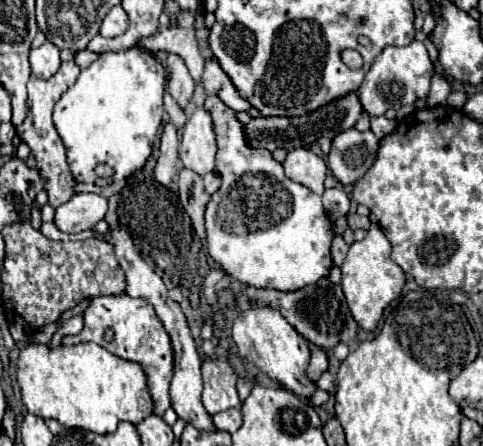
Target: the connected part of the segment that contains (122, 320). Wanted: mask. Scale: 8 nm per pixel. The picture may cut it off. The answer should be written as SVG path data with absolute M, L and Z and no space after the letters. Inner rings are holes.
M126 293L122 295L100 295L90 301L90 307L84 311L84 329L78 335L66 335L62 339L64 345L70 343L84 343L94 341L114 353L120 359L134 361L146 371L146 385L154 403L154 415L162 417L170 409L170 381L174 375L174 351L170 337L166 335L166 329L162 327L154 307L146 299L132 299ZM104 329L114 329L114 341L104 341Z

